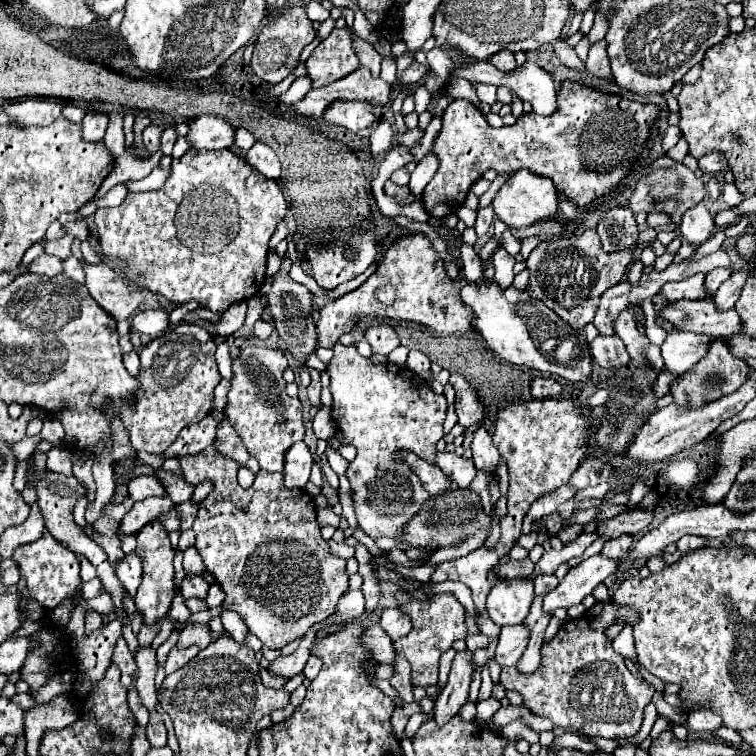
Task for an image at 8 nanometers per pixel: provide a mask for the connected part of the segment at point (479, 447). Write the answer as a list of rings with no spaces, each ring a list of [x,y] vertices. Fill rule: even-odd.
[[[482,424],[474,430],[470,450],[472,450],[472,460],[474,460],[478,470],[480,468],[490,468],[492,470],[500,460],[500,454],[496,450],[496,446],[492,444],[492,438],[490,438],[488,430]]]

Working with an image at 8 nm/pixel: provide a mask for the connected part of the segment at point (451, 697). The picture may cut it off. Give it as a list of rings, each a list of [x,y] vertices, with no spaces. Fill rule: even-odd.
[[[470,650],[458,652],[456,658],[452,660],[452,670],[450,670],[450,676],[448,676],[448,684],[434,704],[432,718],[438,726],[444,726],[454,714],[458,714],[460,706],[468,700],[468,688],[470,688],[470,682],[472,682],[470,660],[472,660]]]

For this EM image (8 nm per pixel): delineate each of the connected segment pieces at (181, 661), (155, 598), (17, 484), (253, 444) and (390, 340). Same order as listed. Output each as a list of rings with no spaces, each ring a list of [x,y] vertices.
[[[174,646],[168,652],[168,660],[166,660],[166,674],[172,674],[174,670],[182,668],[186,662],[190,662],[190,658],[194,658],[194,654],[198,654],[200,648],[198,646]]]
[[[154,520],[138,532],[136,552],[142,558],[144,574],[142,574],[142,584],[134,596],[134,604],[136,604],[136,610],[142,616],[144,624],[150,626],[150,624],[164,620],[170,612],[170,606],[172,606],[172,598],[174,598],[174,566],[172,566],[174,548],[170,546],[168,532]]]
[[[28,458],[27,460],[24,460],[24,462],[19,462],[16,466],[13,485],[15,489],[20,493],[26,487],[26,482],[27,482],[26,472],[28,470],[28,466],[30,466],[30,460],[32,459]]]
[[[248,344],[240,350],[240,356],[232,360],[232,388],[224,408],[224,418],[236,428],[244,448],[252,458],[260,462],[266,472],[282,472],[282,454],[298,440],[304,438],[302,406],[298,398],[286,394],[284,370],[288,358],[280,348]]]
[[[374,324],[374,326],[370,326],[366,330],[364,338],[372,346],[372,352],[380,354],[380,356],[388,356],[400,344],[394,328],[388,326],[388,324]]]

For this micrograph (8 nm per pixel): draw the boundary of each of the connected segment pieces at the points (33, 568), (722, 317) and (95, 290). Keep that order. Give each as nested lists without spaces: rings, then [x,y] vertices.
[[[44,532],[44,536],[36,542],[28,542],[28,544],[18,546],[12,554],[12,560],[18,564],[20,576],[26,580],[30,594],[34,598],[40,598],[40,594],[42,594],[42,606],[44,606],[46,614],[50,614],[50,610],[60,606],[66,598],[74,596],[76,600],[80,600],[80,594],[82,594],[80,592],[80,586],[82,586],[80,562],[78,562],[74,552],[66,550],[66,546],[56,542],[48,532]]]
[[[712,298],[668,302],[660,310],[660,318],[676,330],[688,330],[706,336],[732,336],[740,332],[738,314],[734,310],[718,312]]]
[[[80,260],[80,266],[84,270],[84,286],[90,296],[116,320],[130,318],[132,312],[144,302],[138,288],[124,284],[124,278],[116,270],[102,264],[96,266],[86,260]]]

